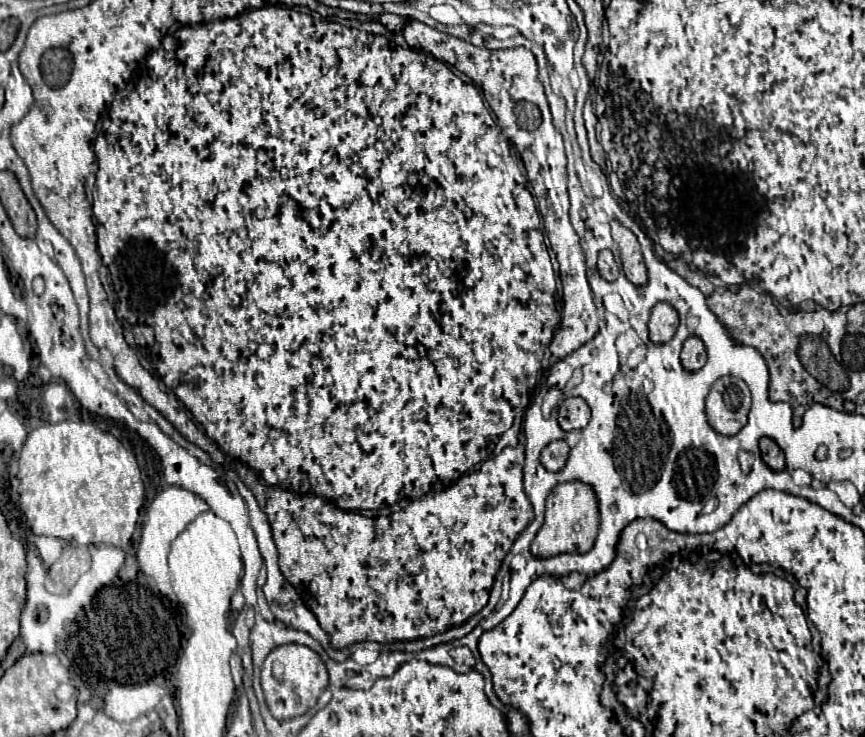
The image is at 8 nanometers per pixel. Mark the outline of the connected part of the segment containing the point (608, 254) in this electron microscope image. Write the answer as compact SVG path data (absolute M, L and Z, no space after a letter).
M610 249L600 251L598 255L598 271L606 281L614 281L618 277L618 265L614 261L614 255Z

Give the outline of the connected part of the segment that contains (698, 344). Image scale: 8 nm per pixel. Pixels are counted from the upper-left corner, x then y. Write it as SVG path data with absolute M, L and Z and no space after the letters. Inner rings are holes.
M690 335L682 347L682 365L688 371L696 371L706 363L706 347L698 335Z

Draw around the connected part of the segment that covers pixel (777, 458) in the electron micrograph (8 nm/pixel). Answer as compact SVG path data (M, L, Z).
M762 437L760 439L760 451L762 451L764 463L770 469L774 469L774 471L782 471L784 469L784 453L778 447L778 443L774 443L770 437Z

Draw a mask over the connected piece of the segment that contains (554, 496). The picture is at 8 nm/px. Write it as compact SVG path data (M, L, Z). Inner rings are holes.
M582 481L558 483L548 495L546 519L540 531L536 533L530 551L538 557L552 557L558 553L586 553L594 545L598 525L600 525L600 513L594 489Z

